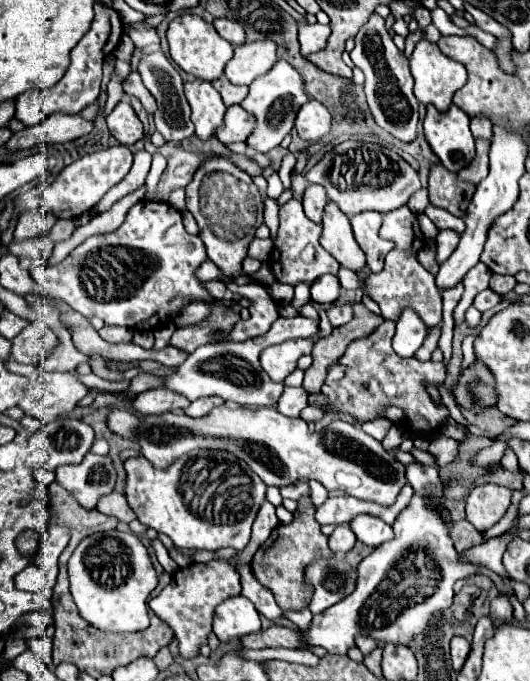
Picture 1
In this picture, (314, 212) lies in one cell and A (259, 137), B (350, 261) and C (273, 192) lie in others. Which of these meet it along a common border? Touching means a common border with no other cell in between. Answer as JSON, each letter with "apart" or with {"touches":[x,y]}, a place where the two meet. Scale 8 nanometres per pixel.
{"A":"apart","B":{"touches":[322,212]},"C":"apart"}

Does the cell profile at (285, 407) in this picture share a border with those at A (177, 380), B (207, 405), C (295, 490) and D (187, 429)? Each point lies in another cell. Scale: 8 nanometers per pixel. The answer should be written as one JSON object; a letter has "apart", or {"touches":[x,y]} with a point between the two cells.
{"A":{"touches":[279,397]},"B":"apart","C":"apart","D":{"touches":[285,414]}}

